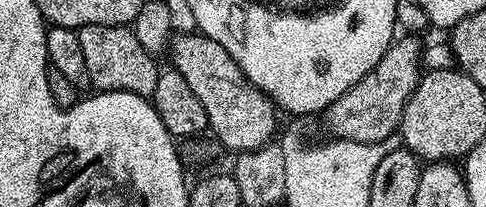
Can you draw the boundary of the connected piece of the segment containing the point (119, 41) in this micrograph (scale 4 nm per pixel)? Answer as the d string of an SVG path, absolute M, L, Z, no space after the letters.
M95 24L94 26L82 26L77 31L79 44L83 47L83 57L87 63L87 76L89 77L92 89L97 92L108 92L111 90L122 90L138 94L140 98L152 99L157 83L159 66L156 66L154 55L145 51L143 44L135 40L135 32L129 26L104 26Z

